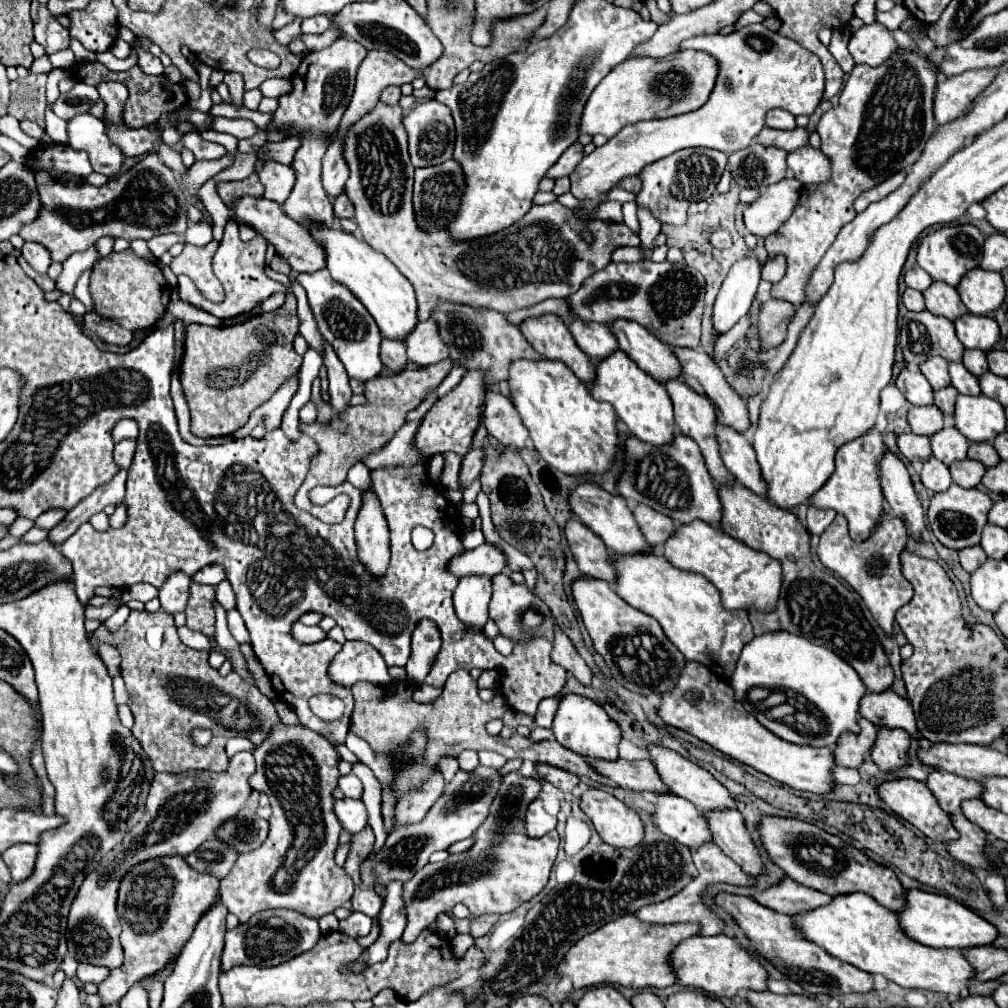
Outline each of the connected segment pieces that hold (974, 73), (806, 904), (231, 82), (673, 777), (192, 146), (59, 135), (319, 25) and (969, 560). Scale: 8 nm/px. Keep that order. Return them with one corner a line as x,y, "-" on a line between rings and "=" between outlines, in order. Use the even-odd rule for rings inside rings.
981,68
981,70
969,70
959,76
945,78
937,84
935,94
935,120
937,124
947,124
957,120
971,108
979,92
987,88
995,76
999,74
997,68
=
785,878
777,886
755,894
755,900
775,912
797,916
801,912
809,912
813,908
829,904
833,898
823,892
811,890
803,884
797,884
791,878
=
229,72
229,74
225,74
225,84
229,86
233,104
235,104
235,106
241,106
241,104
243,104
243,92
245,92
241,74
237,74
237,72
=
651,746
651,748
649,748
649,754
651,754
653,764
655,764
657,770
659,770
661,780
669,786
669,790
675,792
677,796
693,802
701,812
737,808
737,804
735,804
735,800
729,796
727,788
725,788
719,780
715,780
705,768
697,766
697,764
691,762
689,758
683,758
683,756
675,754
673,750
667,750
667,748
661,748
661,746
=
191,132
181,136
181,142
185,148
189,148
195,154
195,160
217,160
225,154
225,148
221,144
213,144
213,142
205,142
199,134
=
47,108
47,112
45,112
45,122
47,122
45,132
51,136
51,140
55,144
67,144
67,122
57,118
51,112
51,108
=
313,16
313,18
303,20
301,30
303,30
303,34
323,34
329,26
331,26
329,16
=
969,546
969,548
959,550
959,562
965,572
973,572
975,568
979,568
979,564
983,564
985,558
987,554
983,552
981,546

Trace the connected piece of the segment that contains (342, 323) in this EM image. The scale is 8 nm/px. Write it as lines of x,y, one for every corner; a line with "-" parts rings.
319,270
313,274
299,274
297,280
307,290
307,298
309,298
313,316
317,320
319,332
335,348
349,378
365,382
365,380
377,376
383,370
383,364
379,358
379,344
381,344
383,336
381,336
375,320
369,316
367,308
363,308
363,304
349,292
347,286
337,284
327,270

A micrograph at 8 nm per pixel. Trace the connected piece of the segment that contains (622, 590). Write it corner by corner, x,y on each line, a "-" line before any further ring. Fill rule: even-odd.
613,554
617,570
615,590
633,608
653,616
665,636
685,654
687,660
695,660
713,670
721,680
731,684
731,672
739,660
743,644
755,638
749,616
745,610
727,610
721,604
721,596
705,576
683,572
673,568
665,556
617,556

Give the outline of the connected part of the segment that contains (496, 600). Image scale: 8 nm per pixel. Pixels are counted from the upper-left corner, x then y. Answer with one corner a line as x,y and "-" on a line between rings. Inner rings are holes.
499,574
493,578
493,598
489,602
489,616
497,622
503,636
513,642
529,640
531,636
551,636
553,640
553,616
547,604
535,596
527,586
515,584
507,574

